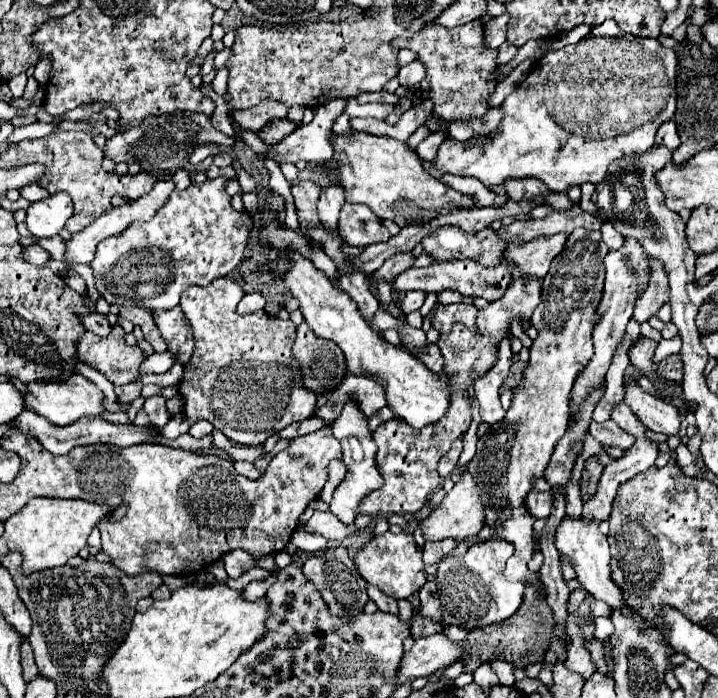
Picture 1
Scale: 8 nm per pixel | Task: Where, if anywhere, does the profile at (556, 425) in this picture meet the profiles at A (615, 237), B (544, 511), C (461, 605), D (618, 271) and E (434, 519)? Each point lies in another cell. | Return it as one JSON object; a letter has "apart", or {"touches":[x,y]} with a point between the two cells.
{"A":{"touches":[603,241]},"B":{"touches":[526,505]},"C":{"touches":[507,560]},"D":{"touches":[592,331]},"E":{"touches":[479,493]}}

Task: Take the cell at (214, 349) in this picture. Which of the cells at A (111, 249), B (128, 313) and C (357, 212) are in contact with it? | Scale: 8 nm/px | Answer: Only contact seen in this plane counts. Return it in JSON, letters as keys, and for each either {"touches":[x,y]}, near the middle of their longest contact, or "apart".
{"A":{"touches":[199,286]},"B":"apart","C":"apart"}

